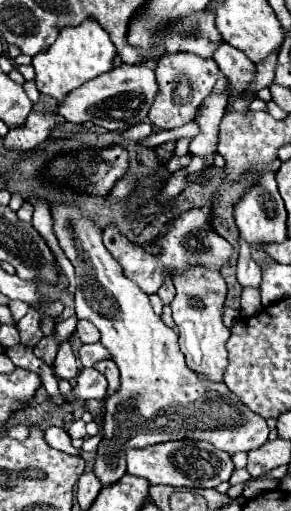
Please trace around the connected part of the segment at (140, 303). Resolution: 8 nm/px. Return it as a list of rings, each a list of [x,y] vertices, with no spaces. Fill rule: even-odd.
[[[54,204],[50,212],[54,218],[54,232],[60,248],[76,268],[76,316],[90,320],[100,330],[100,342],[110,352],[120,370],[120,388],[108,398],[108,426],[104,420],[104,440],[98,446],[94,464],[94,474],[98,476],[102,486],[114,484],[126,474],[126,458],[122,458],[122,450],[130,446],[144,448],[158,442],[188,438],[206,440],[218,450],[224,450],[232,456],[236,452],[250,452],[262,446],[268,440],[270,432],[266,420],[258,414],[252,414],[252,410],[248,410],[248,406],[244,406],[240,398],[236,398],[236,394],[226,388],[224,382],[208,382],[208,378],[200,378],[198,374],[192,374],[192,370],[188,370],[184,354],[180,354],[176,330],[168,328],[160,320],[160,316],[154,314],[148,294],[144,294],[132,280],[122,274],[118,262],[102,244],[102,232],[92,224],[92,220],[82,216],[76,206],[66,204]]]

